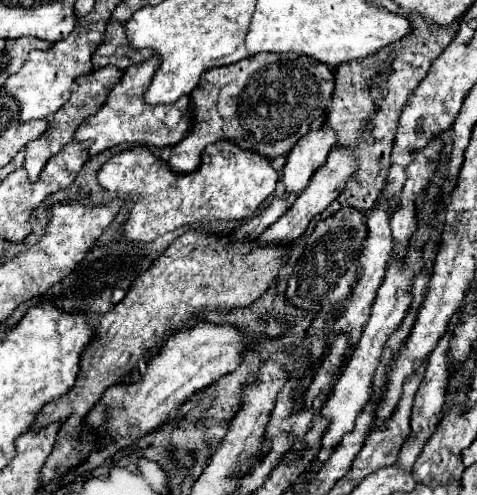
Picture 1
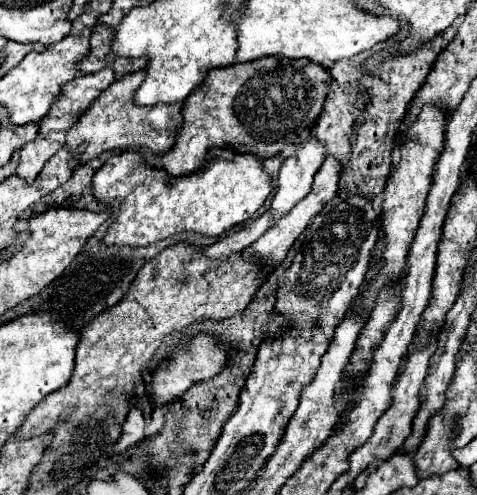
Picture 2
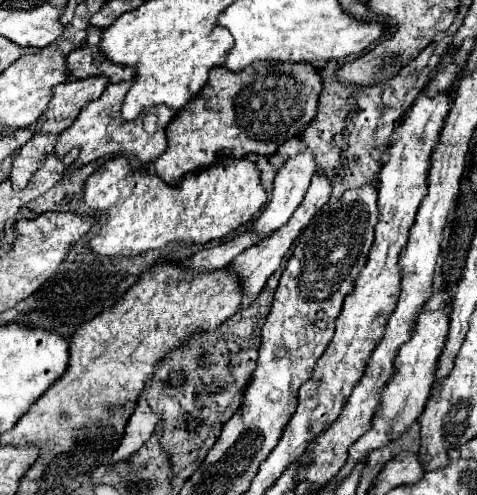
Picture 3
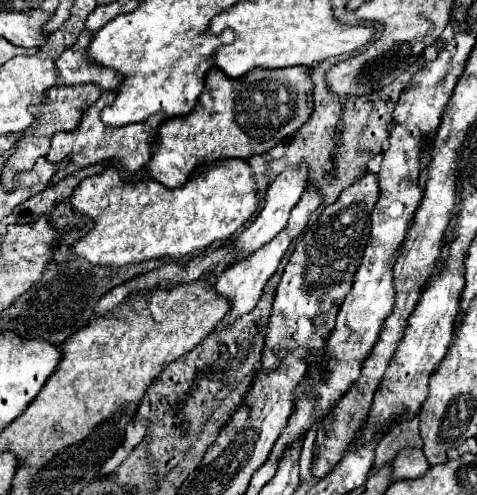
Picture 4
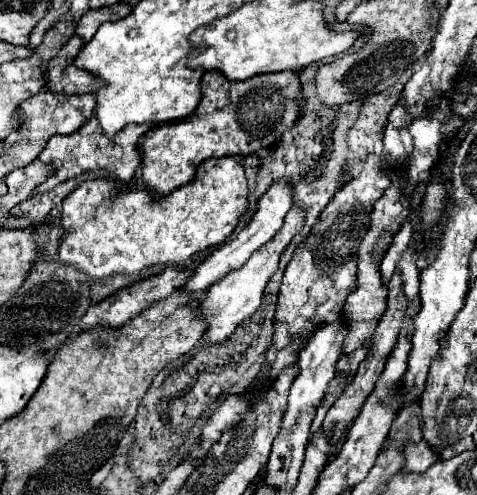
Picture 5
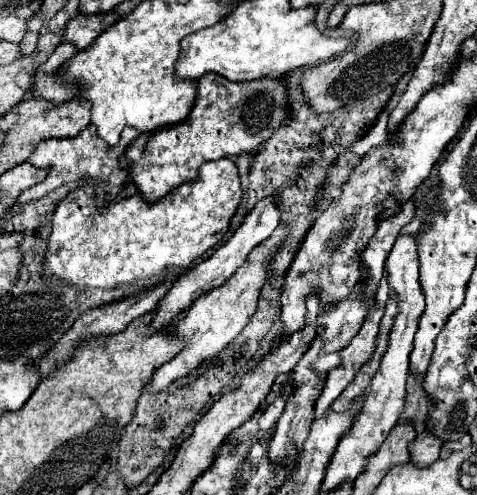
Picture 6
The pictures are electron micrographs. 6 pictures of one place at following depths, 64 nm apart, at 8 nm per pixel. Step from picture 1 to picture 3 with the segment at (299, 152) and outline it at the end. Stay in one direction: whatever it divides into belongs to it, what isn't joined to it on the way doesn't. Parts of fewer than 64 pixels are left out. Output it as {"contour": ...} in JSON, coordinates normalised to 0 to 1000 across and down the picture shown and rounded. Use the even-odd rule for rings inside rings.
{"contour":[[[633,307],[616,319],[608,319],[579,352],[574,360],[574,384],[562,404],[562,412],[549,424],[549,436],[537,440],[528,457],[528,473],[537,485],[553,485],[570,477],[583,461],[591,461],[612,428],[629,416],[646,376],[650,360],[662,347],[662,327],[650,307]]]}

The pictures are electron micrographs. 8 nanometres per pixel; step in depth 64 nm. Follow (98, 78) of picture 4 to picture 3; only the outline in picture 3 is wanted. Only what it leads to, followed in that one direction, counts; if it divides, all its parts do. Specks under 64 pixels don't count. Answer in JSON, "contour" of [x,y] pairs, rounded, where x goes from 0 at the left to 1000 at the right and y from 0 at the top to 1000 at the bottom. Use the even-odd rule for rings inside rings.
{"contour":[[[184,53],[184,73],[180,85],[159,97],[147,113],[138,113],[138,141],[151,158],[189,158],[189,154],[222,154],[231,170],[247,170],[260,162],[281,158],[277,137],[256,137],[256,133],[235,133],[218,113],[205,105],[205,81],[210,81],[214,61],[201,61]]]}

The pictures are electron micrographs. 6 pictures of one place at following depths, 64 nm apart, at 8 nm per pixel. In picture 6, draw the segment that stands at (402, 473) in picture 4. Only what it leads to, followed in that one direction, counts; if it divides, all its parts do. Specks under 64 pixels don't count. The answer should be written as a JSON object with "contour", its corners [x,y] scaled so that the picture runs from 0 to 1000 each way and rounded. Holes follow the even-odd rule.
{"contour":[[[889,869],[872,881],[872,889],[860,897],[860,929],[881,941],[897,941],[918,929],[918,913],[927,905],[927,889],[901,873]]]}

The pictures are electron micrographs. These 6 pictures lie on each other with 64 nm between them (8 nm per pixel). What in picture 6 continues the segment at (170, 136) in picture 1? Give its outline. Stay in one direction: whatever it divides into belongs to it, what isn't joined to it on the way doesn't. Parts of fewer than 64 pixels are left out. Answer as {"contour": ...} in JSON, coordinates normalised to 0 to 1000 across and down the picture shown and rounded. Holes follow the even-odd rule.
{"contour":[[[184,251],[164,275],[155,279],[105,279],[105,283],[92,283],[80,291],[80,299],[67,307],[67,315],[59,319],[63,331],[80,335],[80,339],[92,339],[101,343],[96,360],[88,368],[80,368],[75,376],[50,384],[42,396],[38,396],[38,412],[55,412],[55,408],[67,408],[67,404],[80,404],[88,396],[96,396],[101,388],[134,376],[134,372],[147,372],[147,368],[164,368],[164,364],[176,364],[176,360],[214,360],[214,368],[222,372],[222,392],[231,400],[243,396],[243,384],[252,388],[256,384],[256,372],[264,372],[268,364],[268,352],[264,343],[252,339],[247,331],[247,319],[256,315],[256,307],[264,303],[264,295],[289,275],[289,267],[281,259],[264,259],[252,275],[252,287],[247,295],[222,295],[218,283],[205,279],[201,271],[201,259],[193,251]]]}

